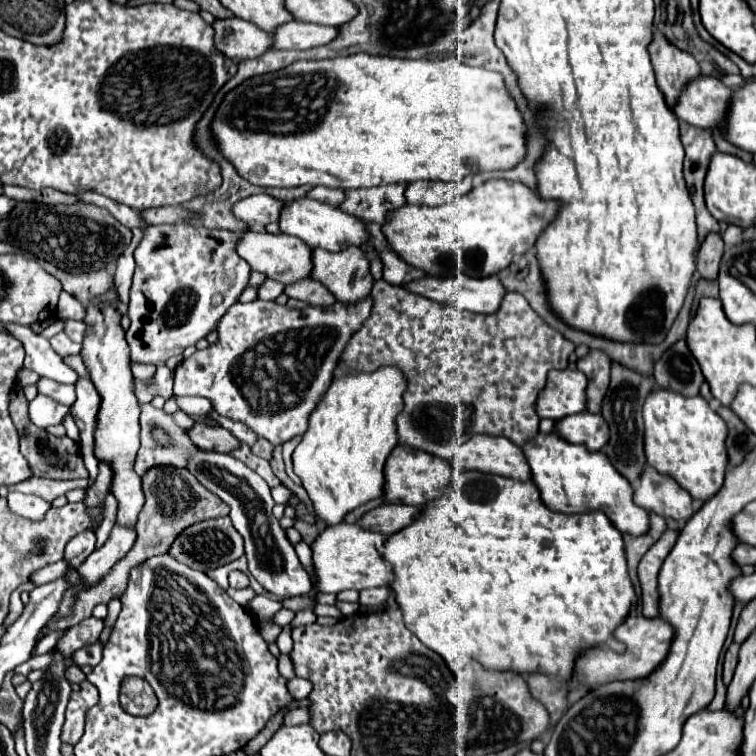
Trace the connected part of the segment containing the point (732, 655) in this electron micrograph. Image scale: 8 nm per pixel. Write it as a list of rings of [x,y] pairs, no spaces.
[[[733,642],[729,646],[729,650],[725,652],[725,662],[723,662],[723,682],[729,684],[731,678],[733,678],[733,672],[735,672],[735,666],[737,666],[737,654],[739,654],[739,644]]]

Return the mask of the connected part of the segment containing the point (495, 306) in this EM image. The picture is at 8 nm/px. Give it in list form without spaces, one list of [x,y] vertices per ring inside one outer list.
[[[455,274],[449,278],[421,278],[421,282],[411,282],[411,286],[405,286],[407,290],[421,294],[425,298],[431,298],[441,304],[449,304],[459,310],[469,310],[477,314],[495,314],[503,302],[503,296],[507,294],[507,288],[501,284],[499,276],[487,276],[487,278],[471,278],[465,274]]]

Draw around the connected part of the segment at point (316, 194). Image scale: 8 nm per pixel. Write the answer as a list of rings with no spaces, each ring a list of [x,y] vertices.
[[[315,186],[307,196],[323,202],[323,204],[333,204],[333,206],[341,206],[345,200],[345,192],[337,190],[337,188],[323,188],[323,186]]]

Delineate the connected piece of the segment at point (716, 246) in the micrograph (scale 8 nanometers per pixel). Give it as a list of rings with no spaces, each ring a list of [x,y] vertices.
[[[709,234],[697,254],[697,272],[705,280],[717,280],[719,264],[723,258],[721,234]]]

